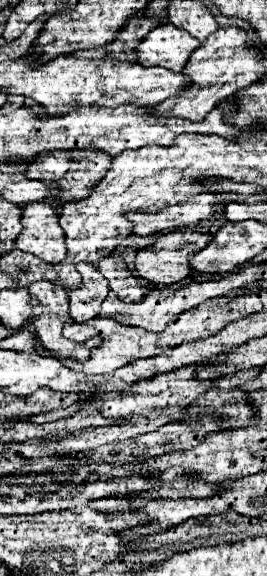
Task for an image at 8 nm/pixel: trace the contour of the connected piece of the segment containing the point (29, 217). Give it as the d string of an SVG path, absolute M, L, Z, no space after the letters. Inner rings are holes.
M46 202L26 204L26 208L22 212L22 232L16 240L16 248L22 252L30 252L48 264L60 264L66 258L64 232L58 224L58 214L50 204L46 204Z

